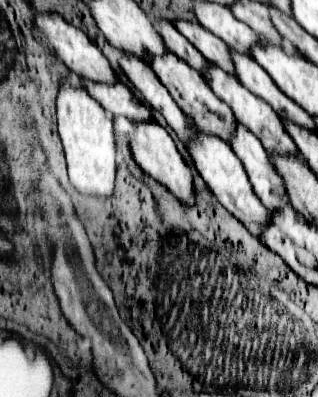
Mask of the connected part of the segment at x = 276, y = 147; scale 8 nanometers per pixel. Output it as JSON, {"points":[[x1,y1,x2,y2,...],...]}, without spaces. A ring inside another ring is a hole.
{"points":[[210,65,210,69,206,71,206,81,210,85,210,89,224,101,228,103,228,107,234,111,234,117,238,123,242,123,250,133,254,133,262,147,266,151,276,151,276,155,298,155,300,151,296,151,296,145,292,143,292,137,284,131,284,123,280,123,280,117,272,111,272,107,262,101,260,97,252,95,242,83,238,83,238,79,234,75,228,75,226,71,222,71,216,65]]}

